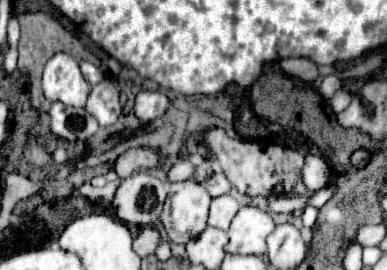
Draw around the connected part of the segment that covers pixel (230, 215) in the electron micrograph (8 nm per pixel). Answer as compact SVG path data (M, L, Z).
M220 195L212 199L210 205L210 217L208 217L208 225L218 227L218 229L228 229L230 221L234 219L234 215L238 213L240 203L232 197L232 195Z

